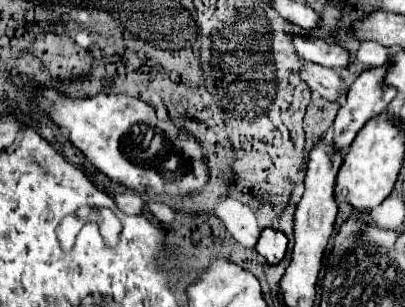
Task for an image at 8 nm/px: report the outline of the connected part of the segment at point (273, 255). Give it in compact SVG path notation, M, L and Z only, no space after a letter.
M264 228L260 232L260 238L258 238L254 250L258 254L262 254L268 264L278 264L286 254L286 246L288 246L288 240L282 232L272 230L272 228Z

